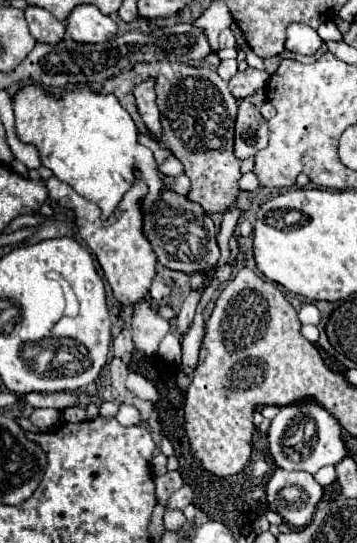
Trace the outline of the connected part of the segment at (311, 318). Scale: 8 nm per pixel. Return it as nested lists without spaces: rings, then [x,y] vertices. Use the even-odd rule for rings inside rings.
[[[308,303],[308,305],[304,305],[304,307],[298,311],[298,317],[300,317],[300,323],[318,325],[320,319],[322,319],[322,313],[320,313],[320,309],[318,309],[314,303]]]

